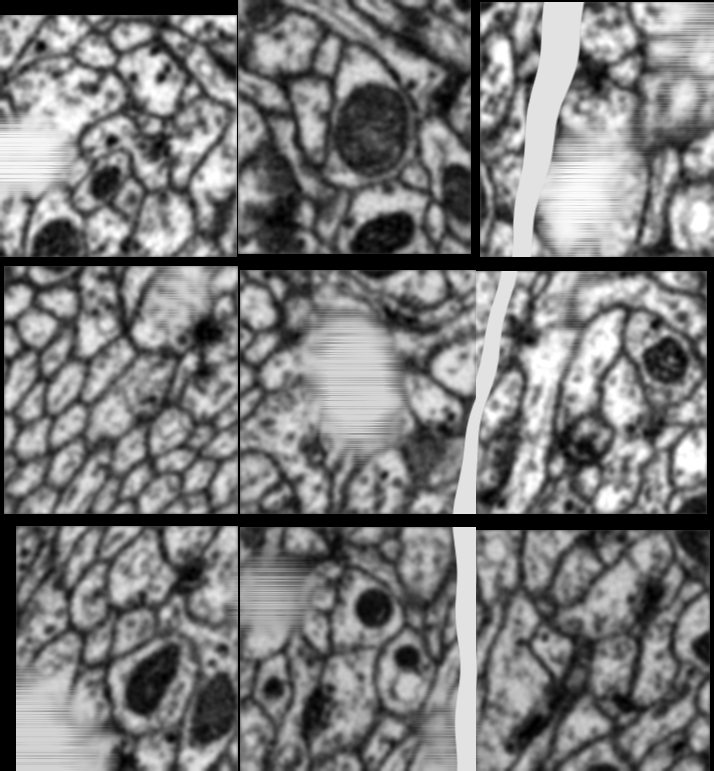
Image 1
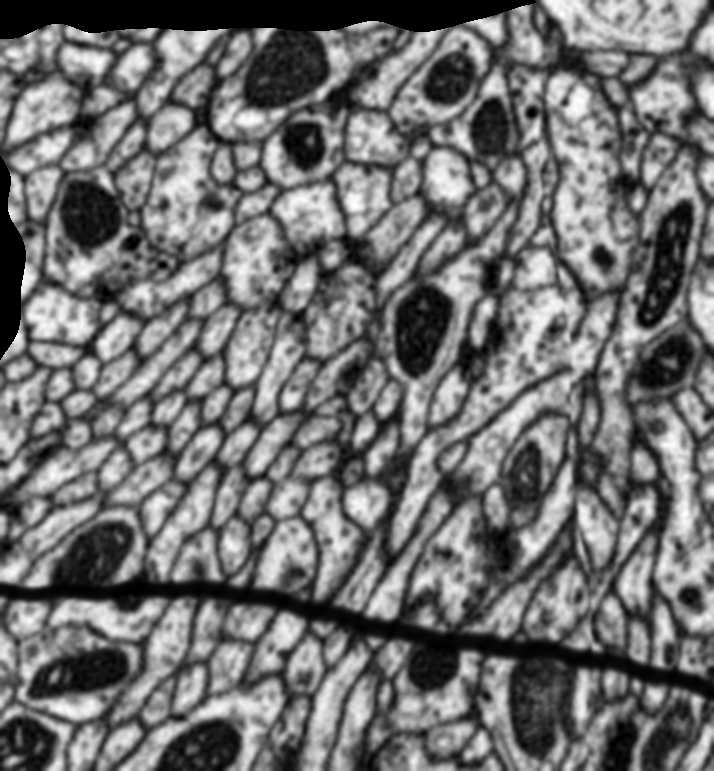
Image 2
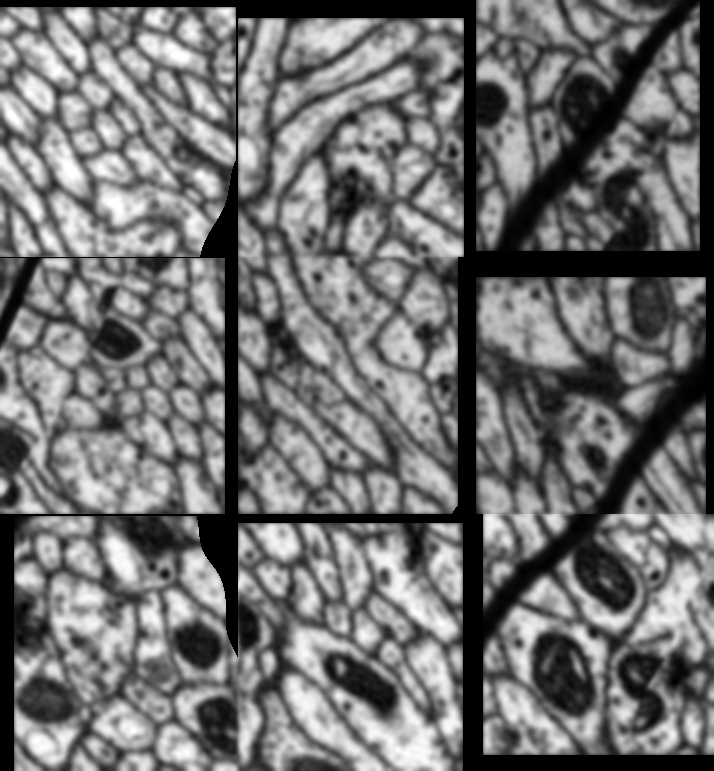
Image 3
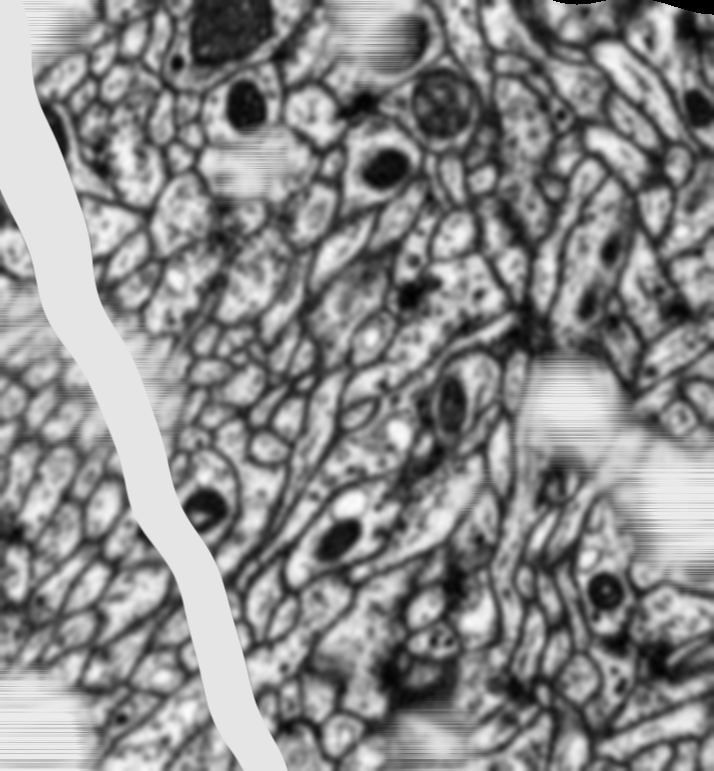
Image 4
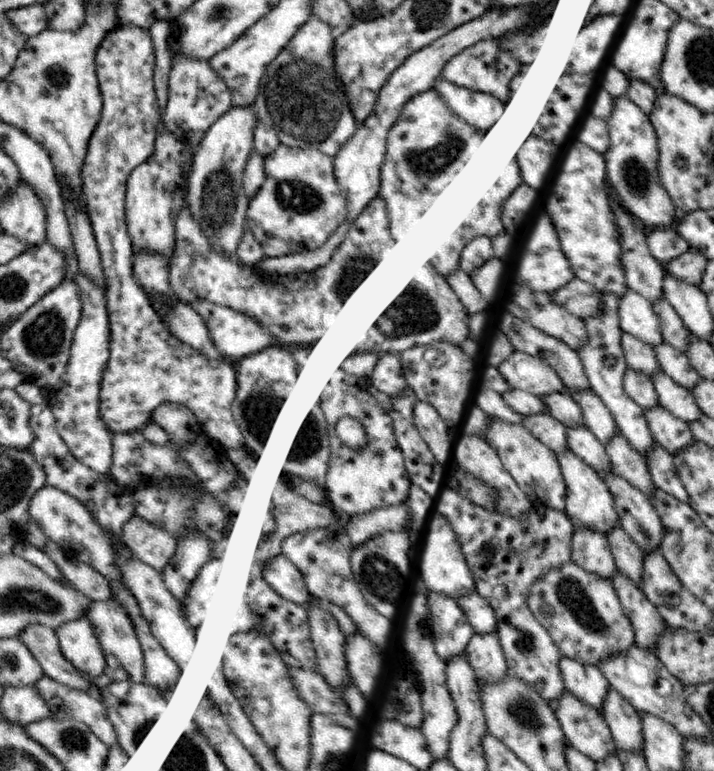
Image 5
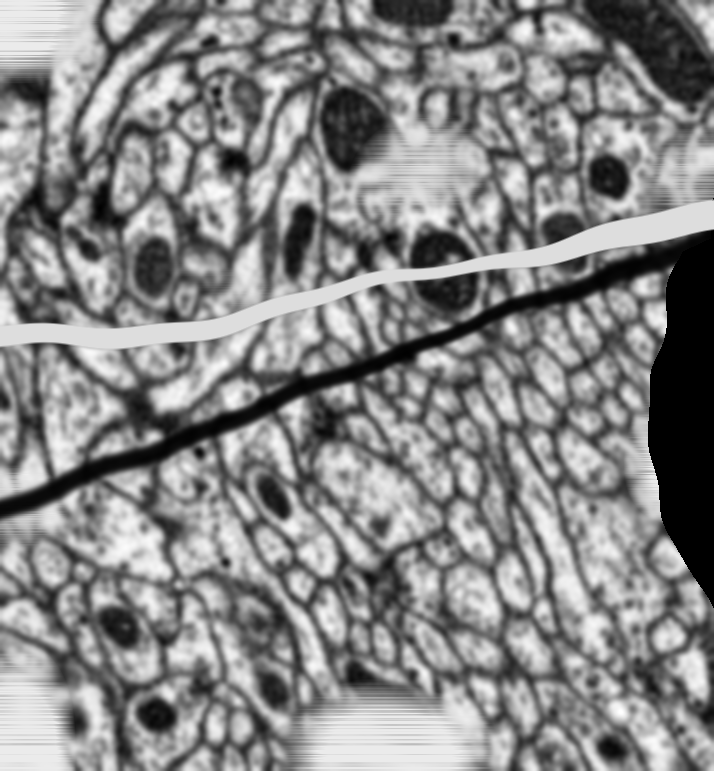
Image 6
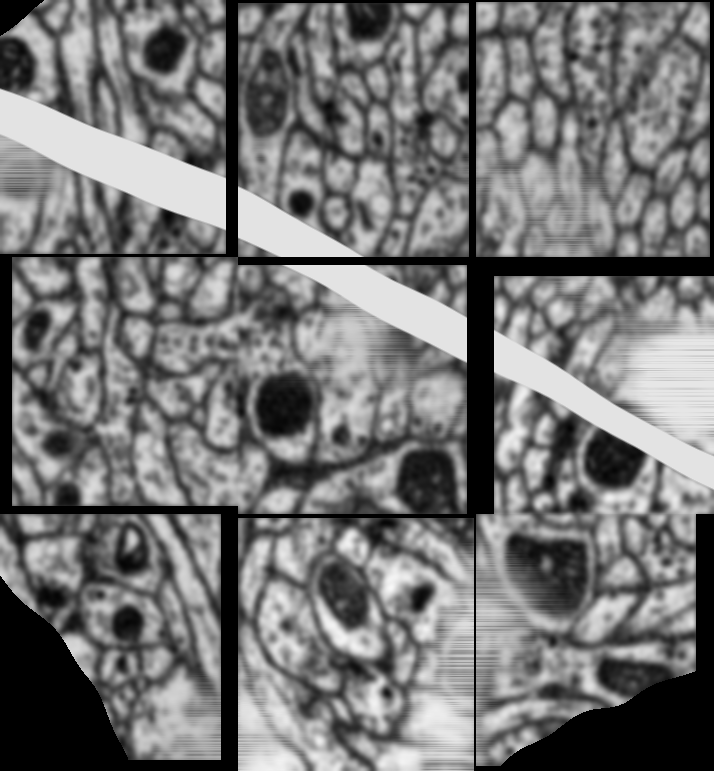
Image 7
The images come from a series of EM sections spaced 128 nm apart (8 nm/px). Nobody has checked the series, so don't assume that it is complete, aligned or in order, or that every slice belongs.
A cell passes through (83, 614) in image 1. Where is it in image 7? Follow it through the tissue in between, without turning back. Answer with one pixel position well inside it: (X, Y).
(570, 180)

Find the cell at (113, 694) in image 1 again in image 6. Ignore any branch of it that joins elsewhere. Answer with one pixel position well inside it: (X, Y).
(471, 600)

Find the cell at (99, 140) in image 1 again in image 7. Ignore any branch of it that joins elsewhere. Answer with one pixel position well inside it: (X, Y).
(662, 560)

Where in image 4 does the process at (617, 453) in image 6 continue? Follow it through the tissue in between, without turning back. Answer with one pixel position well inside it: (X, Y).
(3, 442)

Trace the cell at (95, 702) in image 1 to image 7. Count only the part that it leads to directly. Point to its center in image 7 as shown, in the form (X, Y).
(522, 84)

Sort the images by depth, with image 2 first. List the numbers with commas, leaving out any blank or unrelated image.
2, 4, 3, 6, 7, 5, 1

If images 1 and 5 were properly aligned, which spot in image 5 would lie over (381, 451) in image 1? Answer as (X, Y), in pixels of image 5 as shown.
(359, 417)

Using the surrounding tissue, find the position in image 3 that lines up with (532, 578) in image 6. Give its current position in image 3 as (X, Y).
(267, 299)

